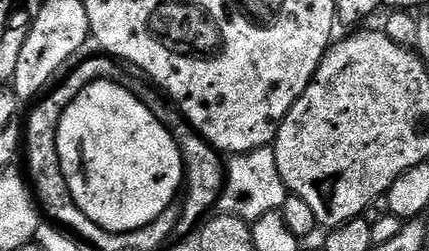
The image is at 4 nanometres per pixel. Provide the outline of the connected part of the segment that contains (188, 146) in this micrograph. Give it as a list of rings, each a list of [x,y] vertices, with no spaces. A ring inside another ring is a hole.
[[[136,90],[133,95],[143,104],[147,104],[147,108],[151,108],[153,115],[165,125],[167,132],[171,132],[171,136],[175,139],[177,145],[181,147],[181,157],[185,159],[189,195],[186,196],[181,210],[179,209],[176,233],[178,235],[191,233],[190,235],[192,235],[202,225],[206,215],[210,213],[208,210],[211,208],[213,210],[218,205],[218,198],[221,196],[226,183],[226,163],[223,160],[221,163],[222,155],[214,150],[212,144],[206,142],[190,126],[189,121],[185,119],[185,115],[181,113],[180,109],[168,97],[161,102],[149,102],[149,98],[145,98],[145,94],[141,94],[141,90]]]

